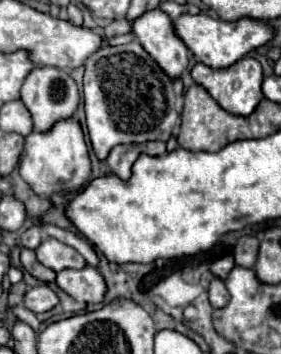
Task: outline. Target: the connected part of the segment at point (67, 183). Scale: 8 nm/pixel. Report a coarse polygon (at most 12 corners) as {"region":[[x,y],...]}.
{"region":[[77,119],[25,139],[19,173],[43,199],[91,175]]}

